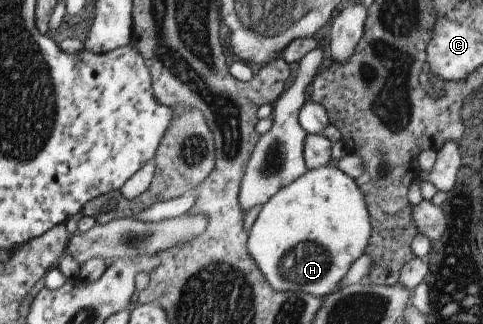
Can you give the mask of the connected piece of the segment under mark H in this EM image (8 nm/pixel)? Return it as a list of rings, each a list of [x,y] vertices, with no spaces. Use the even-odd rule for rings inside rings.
[[[332,162],[306,169],[304,175],[297,176],[288,187],[280,189],[264,203],[248,233],[247,248],[274,291],[297,291],[322,298],[339,289],[340,281],[352,263],[366,251],[370,235],[372,224],[362,191],[355,180]]]

